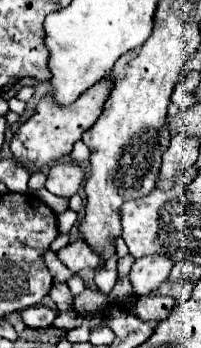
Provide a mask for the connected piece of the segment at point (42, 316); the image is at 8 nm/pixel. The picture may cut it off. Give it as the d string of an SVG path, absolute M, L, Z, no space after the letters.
M30 306L28 310L22 310L24 324L34 324L34 326L50 326L56 316L58 310L50 306Z

